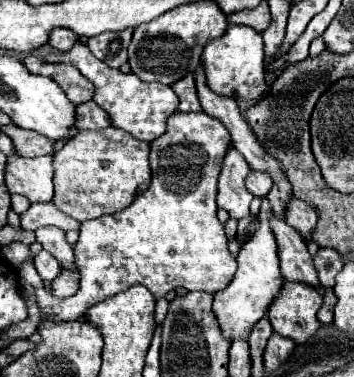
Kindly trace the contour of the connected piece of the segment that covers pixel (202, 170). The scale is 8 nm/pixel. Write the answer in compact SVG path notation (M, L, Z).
M174 112L166 120L166 134L150 142L150 168L152 184L140 194L128 208L112 214L100 216L96 220L86 220L80 224L80 240L74 246L76 264L84 270L80 278L80 290L69 298L57 298L48 292L33 265L33 255L23 264L19 275L36 290L37 303L42 316L52 316L54 320L74 320L82 318L88 308L102 302L108 296L114 296L134 284L146 286L156 298L162 298L166 292L182 286L186 290L200 292L220 292L224 290L236 274L236 258L228 250L228 238L224 226L216 218L216 182L222 168L222 160L230 150L230 134L218 118L208 116L206 112Z

